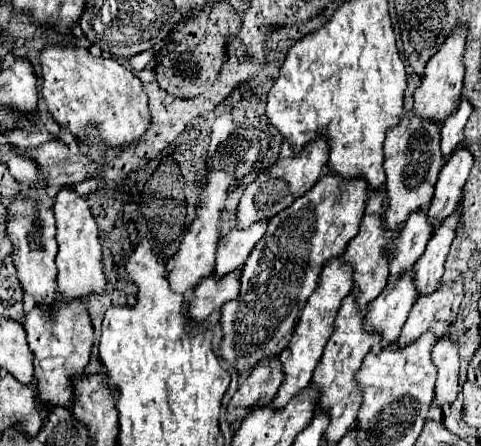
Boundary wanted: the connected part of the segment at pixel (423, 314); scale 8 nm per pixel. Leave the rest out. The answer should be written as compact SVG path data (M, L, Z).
M460 279L450 287L440 285L440 289L436 289L434 293L416 299L416 303L410 309L408 321L402 327L398 343L410 345L426 331L432 331L436 339L444 337L448 333L448 327L456 321L460 301L462 301Z

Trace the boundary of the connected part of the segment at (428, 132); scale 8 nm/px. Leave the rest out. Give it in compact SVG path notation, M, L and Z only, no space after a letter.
M412 111L402 113L402 121L388 131L384 141L384 171L386 171L386 195L390 207L386 211L388 229L400 229L406 225L410 213L426 207L432 201L434 185L442 167L440 155L440 129L436 123L426 121Z

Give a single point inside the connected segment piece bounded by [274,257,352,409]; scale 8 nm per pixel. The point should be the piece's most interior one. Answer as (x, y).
(302, 354)

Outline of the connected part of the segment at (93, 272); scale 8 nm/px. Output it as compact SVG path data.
M64 187L54 199L56 219L56 241L58 241L58 287L64 301L86 299L106 291L106 277L102 271L102 247L98 241L98 227L90 213L86 199L78 197L76 191Z

